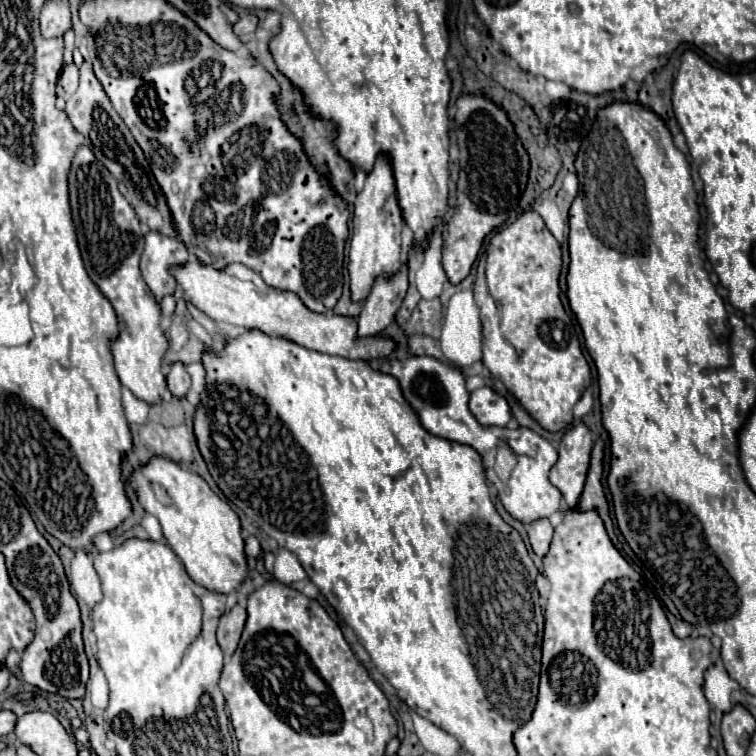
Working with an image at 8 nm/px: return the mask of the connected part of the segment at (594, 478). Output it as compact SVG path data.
M597 440L593 446L593 454L591 454L591 470L587 474L587 482L585 482L585 490L579 502L579 510L597 510L597 512L605 512L609 508L607 498L605 498L605 490L603 490L603 454L605 454L605 442Z

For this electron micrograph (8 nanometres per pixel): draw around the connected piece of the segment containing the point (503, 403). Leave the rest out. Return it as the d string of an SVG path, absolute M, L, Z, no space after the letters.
M487 386L471 392L469 410L483 426L505 426L511 420L507 400Z

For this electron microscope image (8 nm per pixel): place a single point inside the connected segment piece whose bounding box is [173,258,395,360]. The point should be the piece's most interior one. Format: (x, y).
(246, 301)

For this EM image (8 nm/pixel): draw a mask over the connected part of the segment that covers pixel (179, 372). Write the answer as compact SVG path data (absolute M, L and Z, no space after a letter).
M175 362L171 366L171 372L167 374L167 386L173 392L173 396L177 396L177 398L183 398L187 394L189 386L191 386L191 376L185 370L183 362Z

